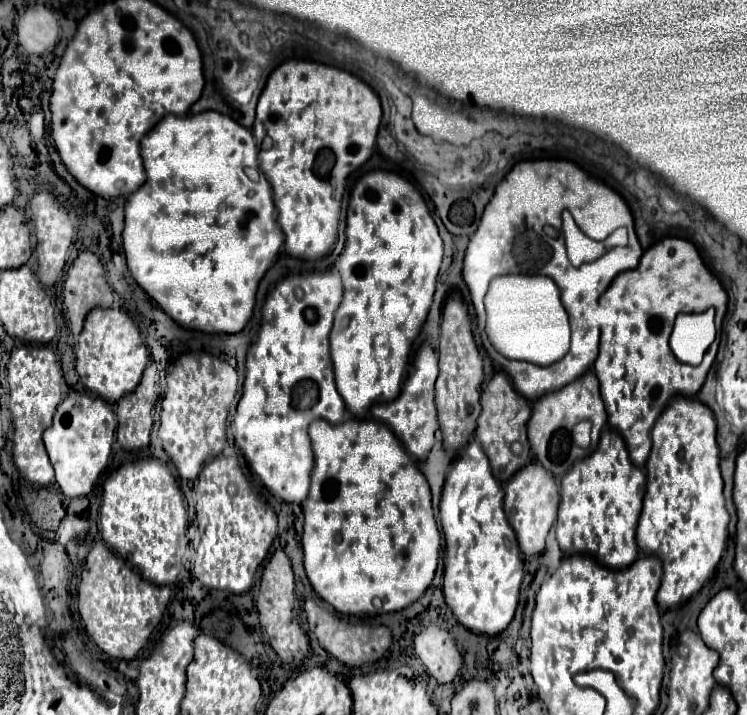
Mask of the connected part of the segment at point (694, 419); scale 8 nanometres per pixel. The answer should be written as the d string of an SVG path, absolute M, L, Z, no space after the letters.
M677 398L675 402L671 402L671 406L667 406L667 410L657 418L651 430L653 448L645 464L647 490L637 526L637 546L643 554L651 554L659 558L663 564L663 580L657 592L657 604L663 610L675 608L687 602L693 594L697 594L703 588L703 584L713 576L725 550L729 514L725 510L715 430L717 424L711 410L697 398Z

